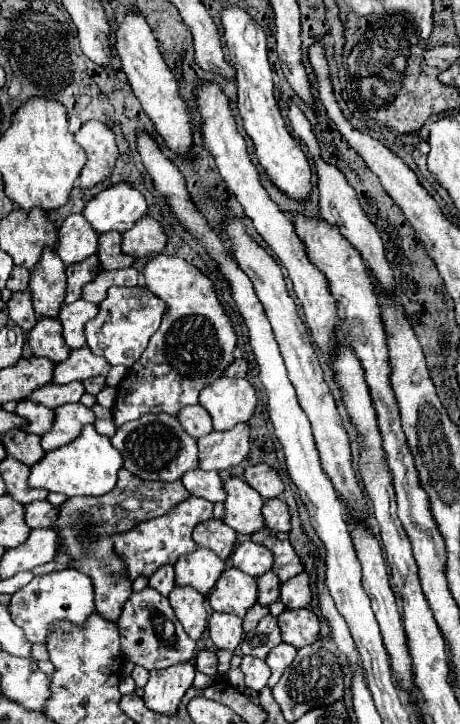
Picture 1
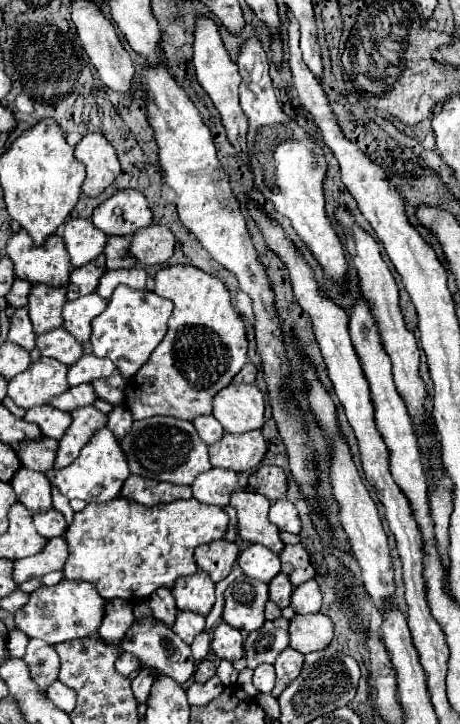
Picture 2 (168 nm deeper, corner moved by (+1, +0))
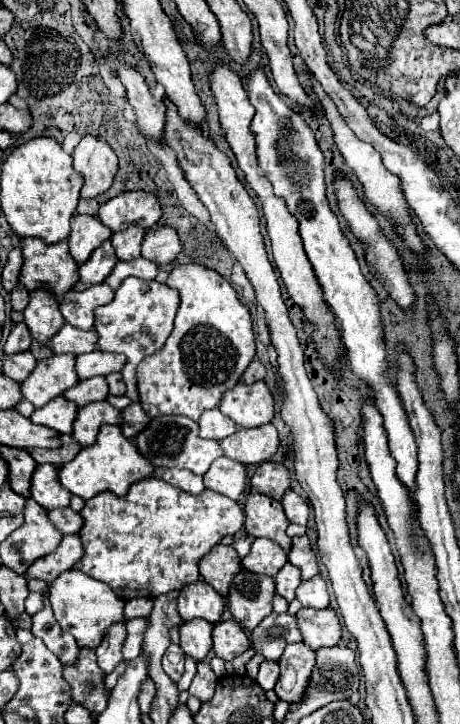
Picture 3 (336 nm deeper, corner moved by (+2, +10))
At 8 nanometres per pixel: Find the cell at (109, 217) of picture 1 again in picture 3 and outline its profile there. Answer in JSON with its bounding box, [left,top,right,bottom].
[100,190,162,232]

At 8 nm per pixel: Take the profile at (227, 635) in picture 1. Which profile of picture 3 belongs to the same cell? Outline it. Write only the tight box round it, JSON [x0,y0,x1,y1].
[214,620,248,660]

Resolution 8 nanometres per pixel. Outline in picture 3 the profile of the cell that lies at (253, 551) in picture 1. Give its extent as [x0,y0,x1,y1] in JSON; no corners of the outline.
[242,538,286,576]

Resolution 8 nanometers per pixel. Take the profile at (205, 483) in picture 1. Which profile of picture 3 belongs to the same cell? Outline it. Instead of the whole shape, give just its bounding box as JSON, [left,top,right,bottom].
[202,456,246,500]

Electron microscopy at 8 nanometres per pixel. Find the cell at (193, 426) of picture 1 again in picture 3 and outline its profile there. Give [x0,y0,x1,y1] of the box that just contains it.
[198,408,238,440]

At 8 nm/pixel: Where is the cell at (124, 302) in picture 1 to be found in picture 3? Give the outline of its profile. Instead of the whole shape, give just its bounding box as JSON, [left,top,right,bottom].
[94,278,178,400]

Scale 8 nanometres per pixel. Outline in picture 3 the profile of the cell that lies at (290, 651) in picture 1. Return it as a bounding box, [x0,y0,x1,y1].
[274,644,316,702]

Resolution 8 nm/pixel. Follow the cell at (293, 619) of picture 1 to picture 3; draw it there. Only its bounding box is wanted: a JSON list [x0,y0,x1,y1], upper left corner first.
[296,608,342,650]

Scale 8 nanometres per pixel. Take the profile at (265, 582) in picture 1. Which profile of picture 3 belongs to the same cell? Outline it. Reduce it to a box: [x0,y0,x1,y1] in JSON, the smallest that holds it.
[276,562,302,602]

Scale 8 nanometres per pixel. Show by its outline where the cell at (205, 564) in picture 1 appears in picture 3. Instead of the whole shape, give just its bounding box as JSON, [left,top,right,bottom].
[178,580,224,624]

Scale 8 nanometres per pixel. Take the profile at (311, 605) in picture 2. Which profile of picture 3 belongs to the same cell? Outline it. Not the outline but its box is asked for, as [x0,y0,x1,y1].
[296,576,330,608]

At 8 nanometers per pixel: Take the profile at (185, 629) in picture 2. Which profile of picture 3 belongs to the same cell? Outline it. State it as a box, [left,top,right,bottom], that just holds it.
[180,618,212,662]

